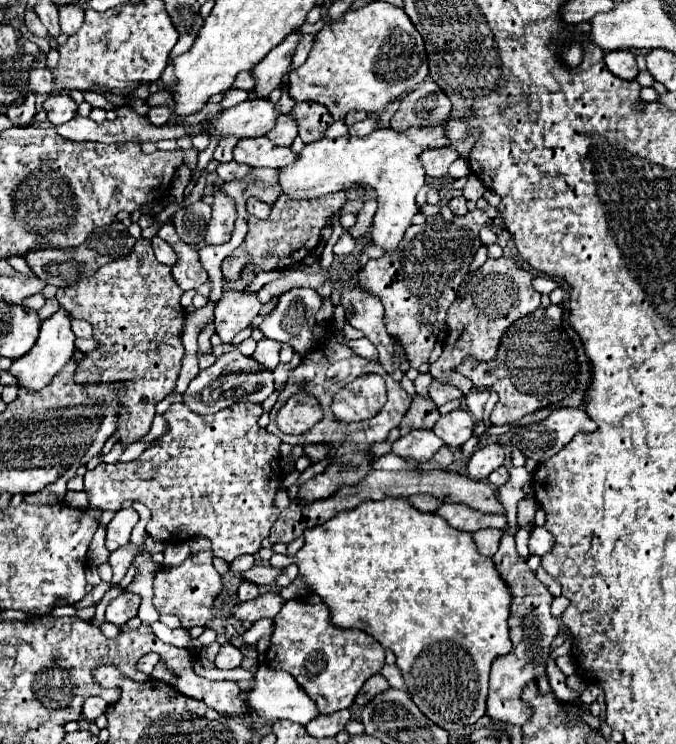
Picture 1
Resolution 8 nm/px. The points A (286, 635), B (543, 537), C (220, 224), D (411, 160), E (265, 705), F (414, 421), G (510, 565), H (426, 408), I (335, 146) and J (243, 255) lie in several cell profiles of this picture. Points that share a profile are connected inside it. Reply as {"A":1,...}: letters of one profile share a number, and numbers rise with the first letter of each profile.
{"A":1,"B":2,"C":3,"D":4,"E":5,"F":6,"G":7,"H":6,"I":4,"J":8}

